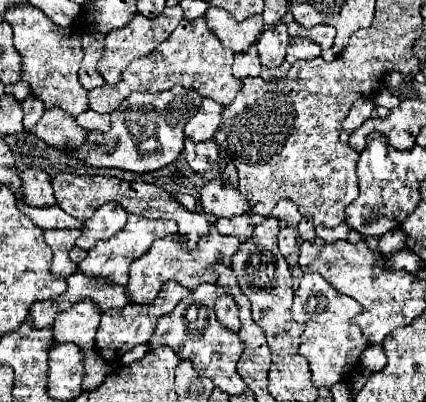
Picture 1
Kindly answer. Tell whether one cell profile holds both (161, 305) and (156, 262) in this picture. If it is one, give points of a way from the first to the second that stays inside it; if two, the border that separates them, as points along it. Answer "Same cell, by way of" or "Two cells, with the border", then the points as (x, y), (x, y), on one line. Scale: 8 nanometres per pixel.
Two cells, with the border (132, 302), (138, 304), (151, 303), (159, 294), (161, 287), (168, 282), (180, 283), (190, 290)

